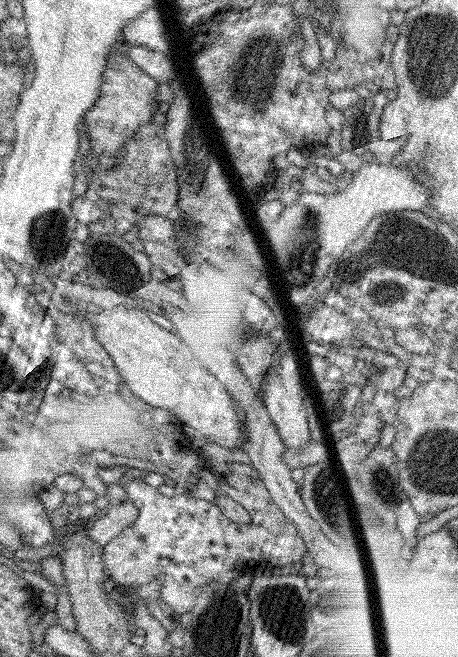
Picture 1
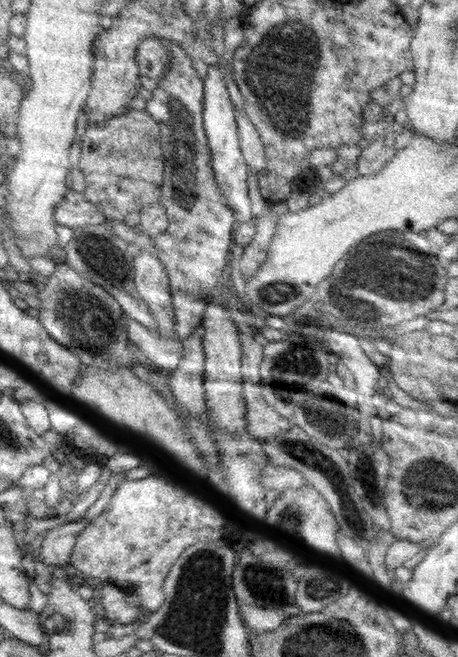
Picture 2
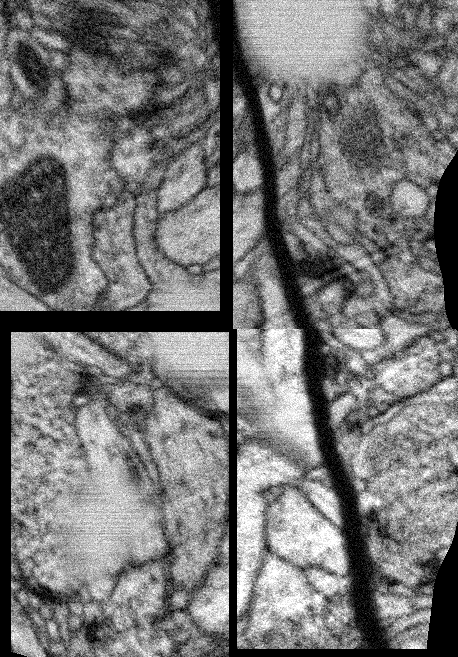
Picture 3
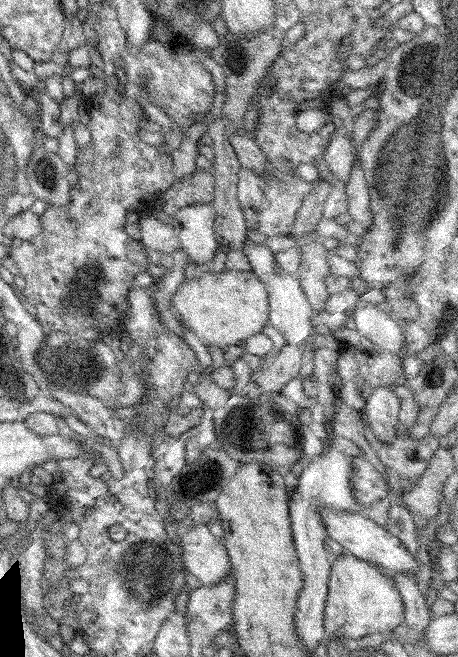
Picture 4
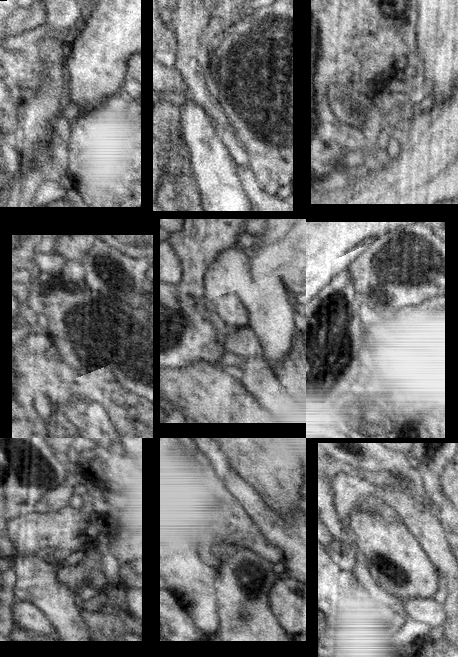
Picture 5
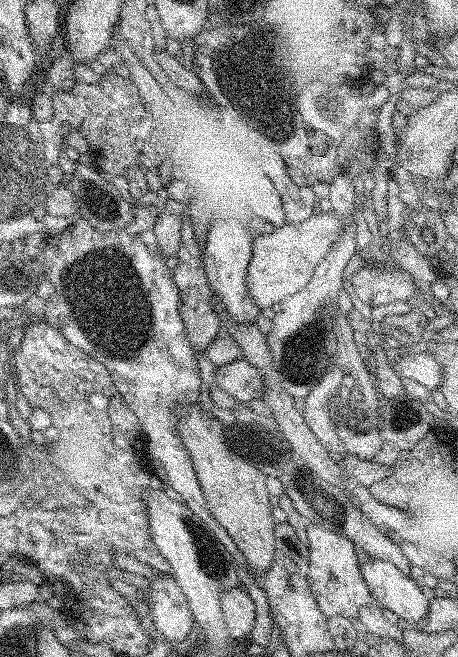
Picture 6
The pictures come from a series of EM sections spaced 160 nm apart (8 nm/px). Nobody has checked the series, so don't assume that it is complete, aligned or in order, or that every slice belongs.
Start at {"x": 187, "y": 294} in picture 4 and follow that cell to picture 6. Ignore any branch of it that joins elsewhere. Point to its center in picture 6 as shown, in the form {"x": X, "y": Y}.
{"x": 281, "y": 265}

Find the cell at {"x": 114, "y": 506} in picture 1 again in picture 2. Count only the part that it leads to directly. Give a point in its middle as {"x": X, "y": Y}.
{"x": 56, "y": 546}

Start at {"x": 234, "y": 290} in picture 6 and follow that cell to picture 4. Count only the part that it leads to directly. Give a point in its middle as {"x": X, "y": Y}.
{"x": 195, "y": 227}

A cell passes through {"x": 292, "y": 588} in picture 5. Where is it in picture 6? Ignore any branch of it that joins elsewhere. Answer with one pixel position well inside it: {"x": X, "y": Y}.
{"x": 238, "y": 610}

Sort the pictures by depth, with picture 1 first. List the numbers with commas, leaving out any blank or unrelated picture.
1, 2, 5, 6, 3, 4

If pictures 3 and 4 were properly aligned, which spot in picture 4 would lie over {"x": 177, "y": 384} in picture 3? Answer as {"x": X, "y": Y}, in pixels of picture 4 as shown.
{"x": 243, "y": 431}

